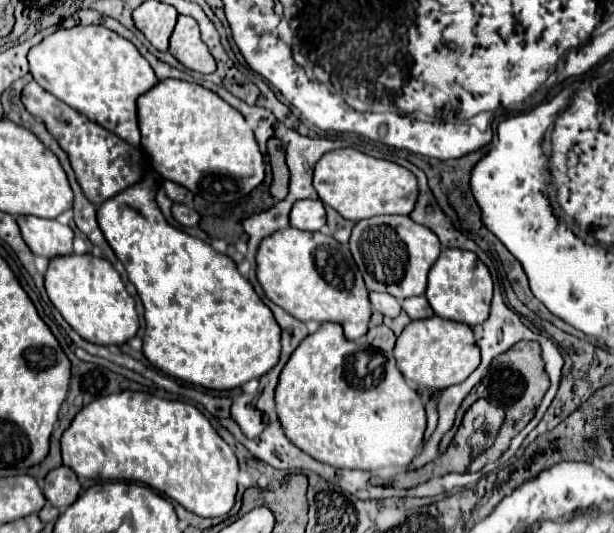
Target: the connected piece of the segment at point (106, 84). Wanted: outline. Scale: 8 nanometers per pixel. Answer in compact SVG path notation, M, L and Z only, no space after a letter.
M103 25L59 29L29 51L29 69L33 79L59 101L127 143L139 143L137 97L155 87L159 79L129 39L119 37Z

